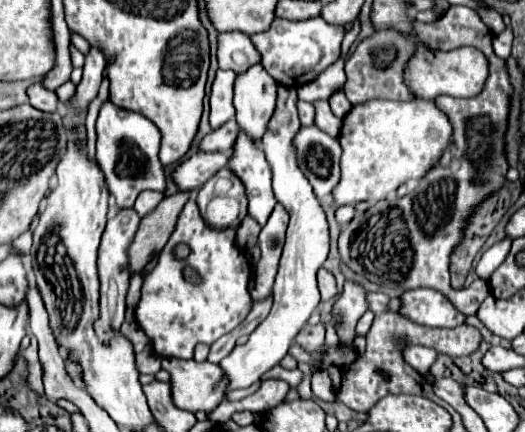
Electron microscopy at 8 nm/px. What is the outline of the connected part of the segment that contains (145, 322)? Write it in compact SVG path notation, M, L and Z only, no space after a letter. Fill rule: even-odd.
M188 201L176 223L176 231L158 255L156 267L146 275L142 297L136 307L136 321L150 337L154 351L160 357L192 359L198 343L212 345L222 335L238 327L252 307L248 293L250 265L244 251L236 247L234 229L212 229L196 207L196 201ZM186 243L190 255L186 259L174 257L174 247ZM192 265L202 277L200 285L192 285L182 277L182 267ZM158 291L162 291L158 295Z

